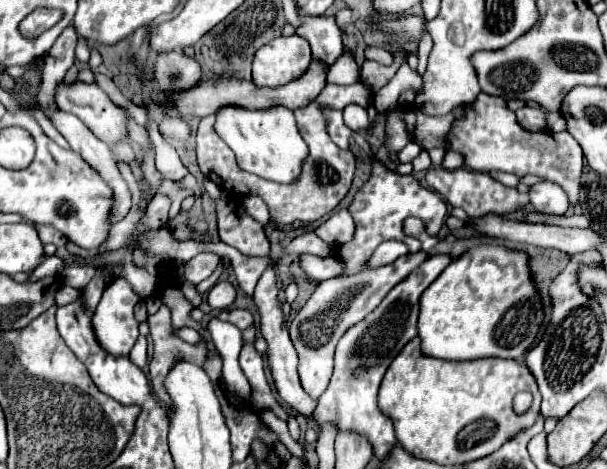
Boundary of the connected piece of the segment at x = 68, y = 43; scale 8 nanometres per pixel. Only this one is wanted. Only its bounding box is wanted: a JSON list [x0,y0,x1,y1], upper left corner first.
[38,26,78,118]

